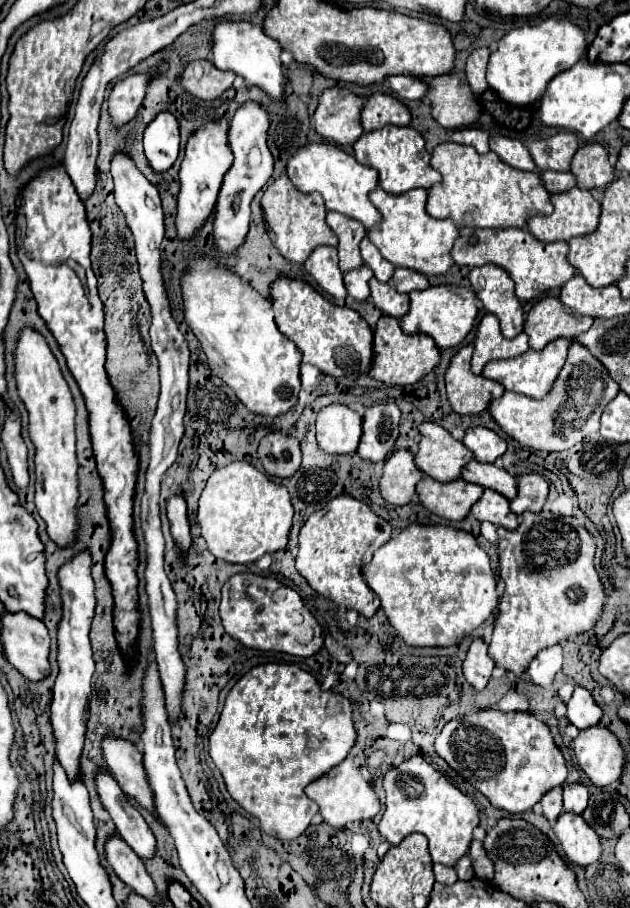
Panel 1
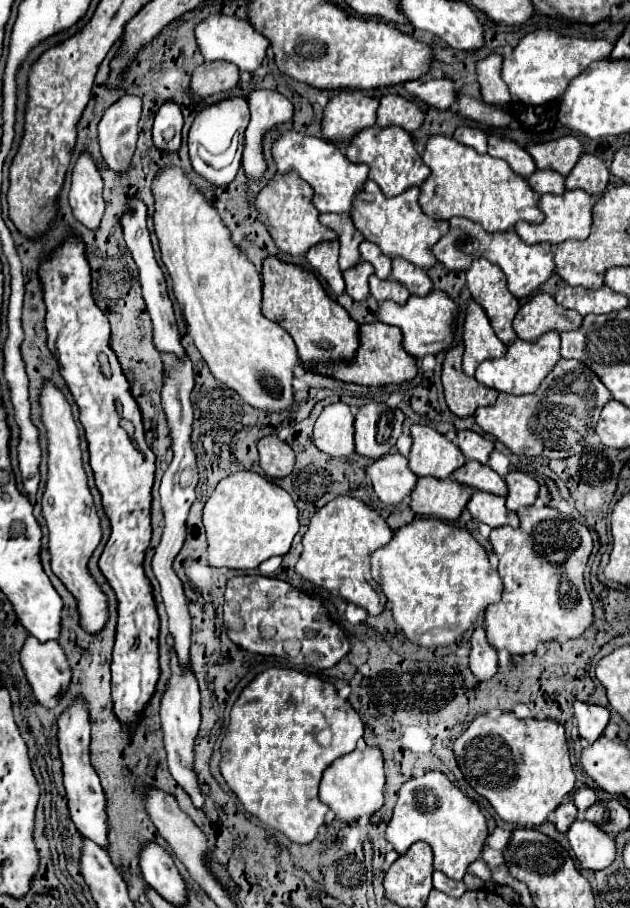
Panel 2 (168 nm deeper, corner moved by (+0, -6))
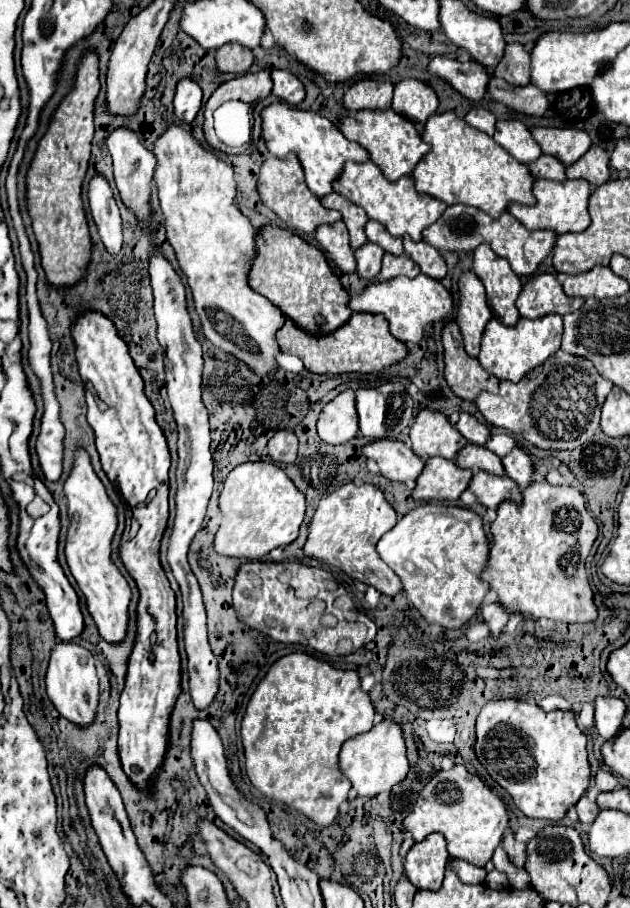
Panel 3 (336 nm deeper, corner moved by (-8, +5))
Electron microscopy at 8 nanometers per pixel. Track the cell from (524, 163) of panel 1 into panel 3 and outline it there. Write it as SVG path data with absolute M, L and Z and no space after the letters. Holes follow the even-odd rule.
M497 121L493 139L525 165L537 161L543 155L541 147L521 121Z

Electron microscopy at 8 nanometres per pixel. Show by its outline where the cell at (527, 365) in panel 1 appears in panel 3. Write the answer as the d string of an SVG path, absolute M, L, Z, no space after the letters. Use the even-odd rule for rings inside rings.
M545 315L541 319L519 319L515 327L505 327L499 323L495 317L489 321L483 341L481 341L481 353L479 353L479 363L497 379L505 381L521 381L529 371L535 367L543 365L561 345L561 335L563 335L563 319L559 315Z

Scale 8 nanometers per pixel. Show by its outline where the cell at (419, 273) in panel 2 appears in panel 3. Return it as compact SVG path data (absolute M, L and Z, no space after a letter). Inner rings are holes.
M403 237L403 247L405 247L407 257L419 265L423 275L427 275L431 279L443 279L447 275L447 265L445 265L443 257L429 243L425 243L425 241L415 243L409 237Z

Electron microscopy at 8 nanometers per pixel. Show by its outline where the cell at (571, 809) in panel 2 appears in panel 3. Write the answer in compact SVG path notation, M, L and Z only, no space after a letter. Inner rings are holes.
M583 795L583 797L577 801L575 809L577 809L579 821L581 821L583 825L589 825L589 823L593 821L593 817L599 813L599 807L597 807L595 803L591 803L591 801L587 799L587 795Z

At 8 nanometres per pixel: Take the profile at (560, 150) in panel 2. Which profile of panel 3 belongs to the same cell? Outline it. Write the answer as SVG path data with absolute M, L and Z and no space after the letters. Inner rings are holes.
M533 127L531 135L541 145L545 155L557 157L565 167L581 159L591 147L591 139L579 129L553 129L553 127Z

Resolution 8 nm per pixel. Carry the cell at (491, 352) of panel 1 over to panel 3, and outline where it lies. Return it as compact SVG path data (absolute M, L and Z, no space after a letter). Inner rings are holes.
M463 273L459 279L459 307L457 307L457 325L463 333L465 351L471 357L479 355L481 339L489 319L493 319L491 307L485 297L485 287L475 273Z

